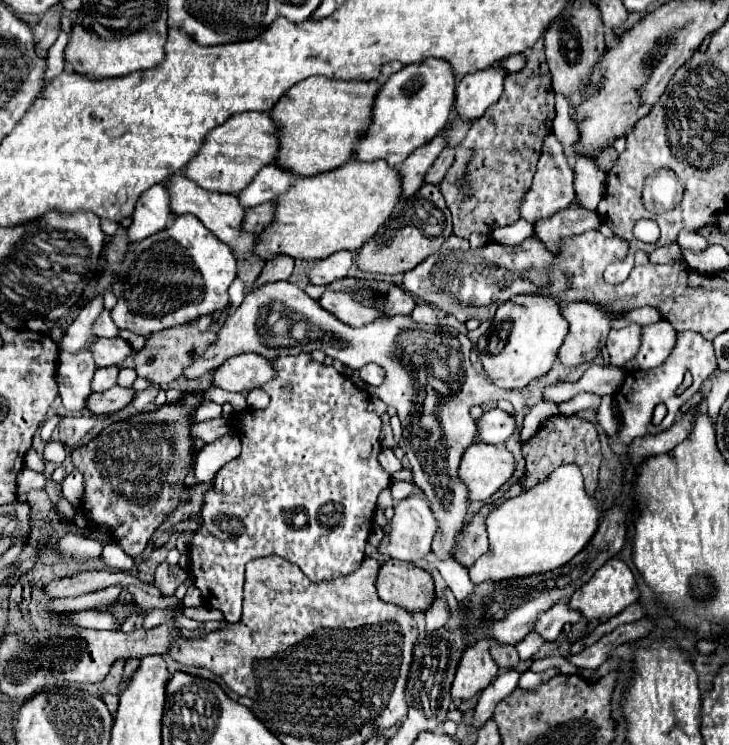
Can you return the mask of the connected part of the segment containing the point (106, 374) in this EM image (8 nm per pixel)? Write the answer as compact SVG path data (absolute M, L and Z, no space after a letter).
M118 365L96 369L94 379L92 379L92 391L100 391L102 393L102 391L108 391L110 387L114 387L116 379L118 379L118 373L120 373Z

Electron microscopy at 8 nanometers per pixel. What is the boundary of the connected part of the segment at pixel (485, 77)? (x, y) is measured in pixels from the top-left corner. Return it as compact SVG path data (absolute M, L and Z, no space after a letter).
M502 61L484 71L464 75L456 87L456 111L464 119L482 117L484 111L502 95L506 77L508 71L502 67Z

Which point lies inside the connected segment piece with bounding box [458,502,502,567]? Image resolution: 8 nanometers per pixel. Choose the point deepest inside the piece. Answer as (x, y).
(473, 542)

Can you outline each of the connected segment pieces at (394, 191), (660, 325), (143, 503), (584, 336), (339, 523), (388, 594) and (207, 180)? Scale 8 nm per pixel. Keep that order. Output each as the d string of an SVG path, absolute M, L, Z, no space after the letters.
M352 159L338 169L314 177L298 177L296 183L290 187L290 191L278 197L278 213L274 217L274 223L262 233L262 243L256 249L256 253L260 255L260 259L272 259L276 253L286 253L294 259L314 261L314 259L326 259L328 255L340 249L356 251L368 239L374 239L392 217L392 211L402 201L398 197L400 181L402 181L400 171L396 167L390 167L384 159L378 161Z
M664 319L654 323L654 325L644 327L640 351L630 361L630 365L638 367L638 369L654 369L654 367L658 367L674 351L676 335L678 335L678 331L672 329L672 325L666 323Z
M186 393L178 403L166 403L154 411L114 421L90 443L72 451L72 463L84 475L86 485L82 513L92 527L106 533L108 541L120 545L130 557L138 557L148 547L156 529L176 507L190 503L184 477L198 453L190 429L194 425L192 415L202 403L200 395Z
M584 301L568 303L562 313L570 323L570 333L564 345L560 347L558 359L566 367L592 361L600 353L604 335L610 333L616 321L626 317L626 313L608 315L608 311L600 311L600 307L596 307L594 303L584 303Z
M300 353L296 357L278 357L274 359L274 367L276 367L276 379L272 379L270 383L266 383L262 389L270 395L270 405L266 409L254 409L254 411L242 411L240 415L236 415L234 419L234 427L242 439L242 453L228 461L214 477L214 487L204 495L204 505L202 505L202 527L200 531L196 531L192 543L190 543L190 567L192 567L192 575L194 575L194 583L202 593L204 605L220 609L224 613L224 619L228 623L236 623L242 615L242 579L244 579L244 567L248 561L258 559L258 557L266 557L266 555L280 555L292 563L296 563L302 573L320 583L320 581L330 581L336 577L344 577L350 575L352 571L358 571L362 567L364 561L364 549L368 543L368 535L374 523L374 511L376 511L376 497L380 495L380 491L384 491L386 487L390 487L390 473L380 465L378 455L382 451L380 445L380 431L382 431L382 421L374 411L368 411L368 403L370 403L370 395L356 387L352 383L350 377L346 377L344 373L338 373L334 367L328 365L320 365L316 361L310 359L308 353Z
M388 559L378 573L378 595L408 613L426 613L436 599L434 579L414 563Z
M240 113L232 115L226 123L216 127L204 141L204 147L196 155L196 159L190 161L186 167L186 177L190 177L194 183L208 191L218 193L240 193L252 179L258 175L258 171L270 163L274 163L276 155L280 151L280 127L276 127L276 121L270 117L270 113Z

